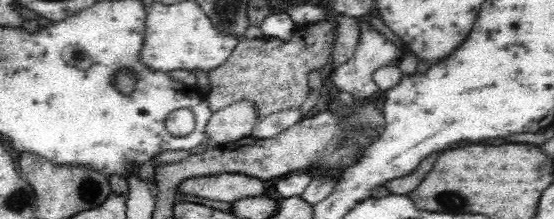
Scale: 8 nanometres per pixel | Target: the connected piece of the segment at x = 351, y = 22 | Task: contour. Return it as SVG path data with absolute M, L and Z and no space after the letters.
M335 16L335 46L331 48L333 54L333 70L339 70L347 60L353 58L359 40L361 40L361 30L359 22L365 22L365 18L347 18L347 16Z

